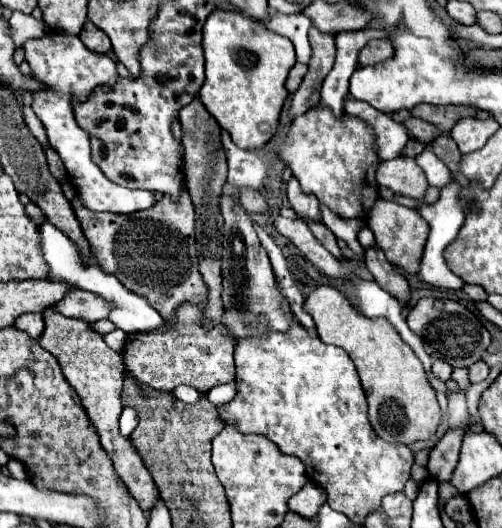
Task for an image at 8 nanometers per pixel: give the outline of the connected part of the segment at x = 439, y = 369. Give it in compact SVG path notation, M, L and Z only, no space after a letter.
M436 360L434 364L432 364L432 374L436 376L436 378L440 378L440 380L450 380L450 374L452 374L452 366L450 364L446 364L444 360Z

